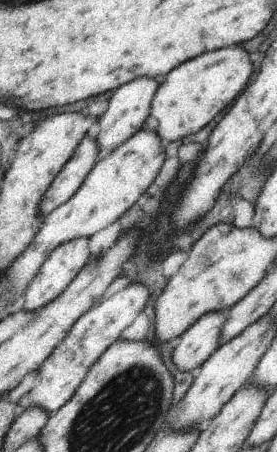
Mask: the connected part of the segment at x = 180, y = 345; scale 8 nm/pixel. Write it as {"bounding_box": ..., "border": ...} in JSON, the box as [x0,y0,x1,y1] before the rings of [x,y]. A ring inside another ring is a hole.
{"bounding_box":[171,308,229,372],"border":[[[229,308],[223,312],[207,312],[185,331],[171,350],[174,371],[187,372],[201,366],[213,352],[217,352],[223,346],[221,330],[227,320],[227,312]]]}

